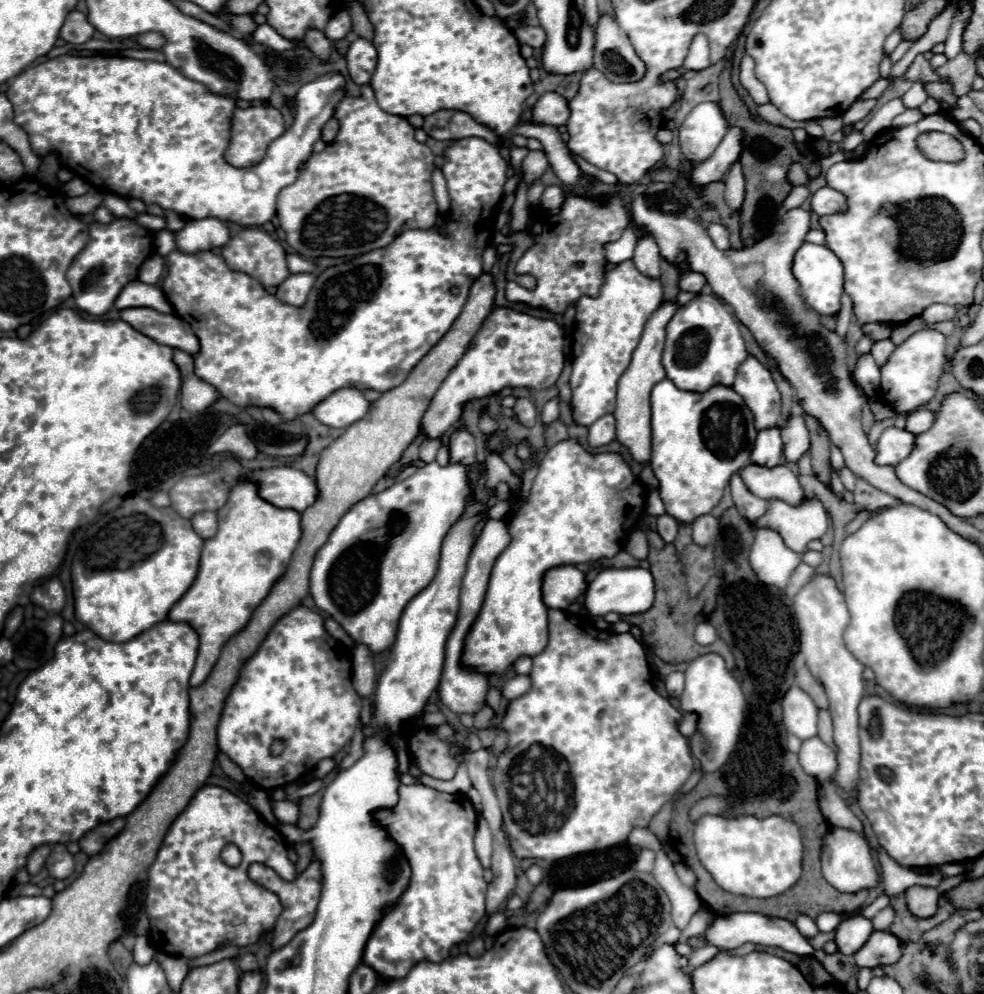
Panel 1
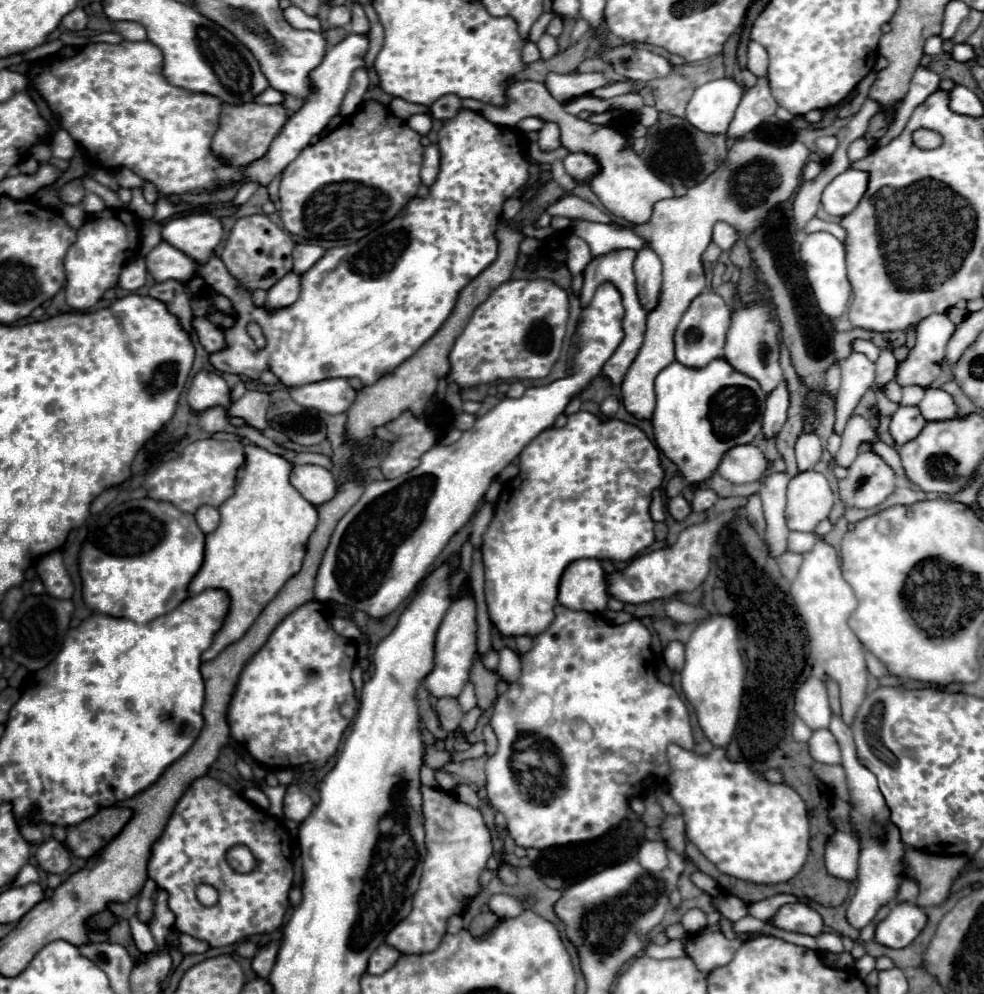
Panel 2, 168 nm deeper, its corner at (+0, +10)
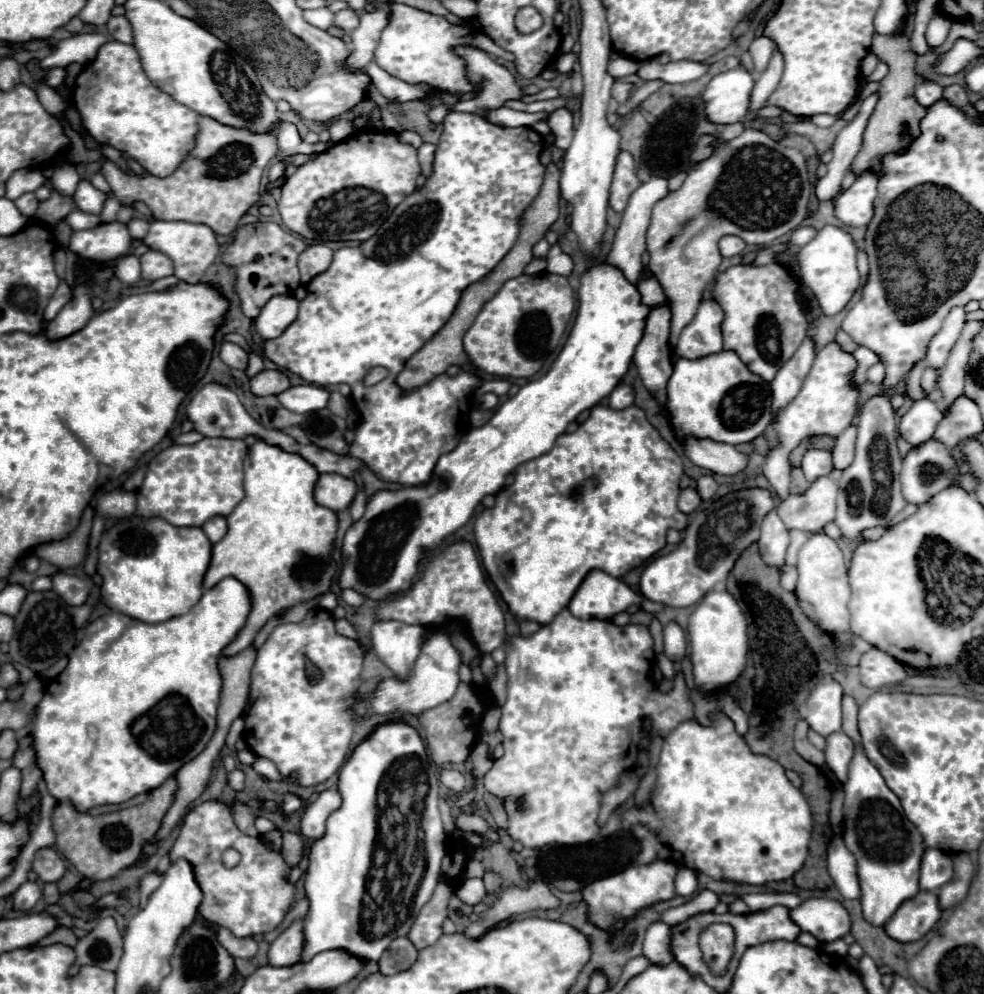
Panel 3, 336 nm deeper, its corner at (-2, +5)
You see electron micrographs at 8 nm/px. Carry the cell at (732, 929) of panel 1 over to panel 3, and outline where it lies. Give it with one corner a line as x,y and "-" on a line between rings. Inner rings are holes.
812,896
804,900
790,912
792,920
802,928
802,932
814,934
820,942
834,942
850,932
848,910
832,898

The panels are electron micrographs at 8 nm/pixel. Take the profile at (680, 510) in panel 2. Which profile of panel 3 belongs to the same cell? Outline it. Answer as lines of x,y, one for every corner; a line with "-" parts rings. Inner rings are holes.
686,488
686,490
682,490
682,494
680,494
680,498
678,498
678,508
680,508
684,514
690,514
690,512
694,512
694,510
698,508
700,502
702,502
702,498
700,498
698,490

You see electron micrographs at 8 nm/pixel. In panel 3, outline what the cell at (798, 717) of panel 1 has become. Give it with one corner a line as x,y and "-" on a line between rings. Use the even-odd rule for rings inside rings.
838,682
818,684
806,700
806,720
812,730
830,736
842,730
842,686

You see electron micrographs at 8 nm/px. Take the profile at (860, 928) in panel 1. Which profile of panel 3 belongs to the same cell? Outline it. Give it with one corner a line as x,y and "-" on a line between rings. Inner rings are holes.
856,748
856,754
850,762
848,780
844,782
844,842
848,850
858,858
858,878
860,878
860,888
862,888
860,902
862,902
864,918
874,926
884,926
902,902
918,894
920,860
922,860
926,846
922,842
922,836
918,834
918,828
906,818
900,806
900,798
886,786
878,768
866,758
866,754
860,748

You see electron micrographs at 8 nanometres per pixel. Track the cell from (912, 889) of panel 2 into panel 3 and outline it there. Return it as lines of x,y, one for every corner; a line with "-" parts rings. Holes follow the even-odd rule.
928,848
922,856
922,870
920,870
920,888
922,890
938,890
944,886
954,874
950,854
942,850

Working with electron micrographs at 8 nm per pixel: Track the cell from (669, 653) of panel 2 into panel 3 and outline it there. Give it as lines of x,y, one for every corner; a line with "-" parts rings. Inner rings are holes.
668,622
664,626
664,654
670,660
680,660
686,652
686,636
684,630
676,622

